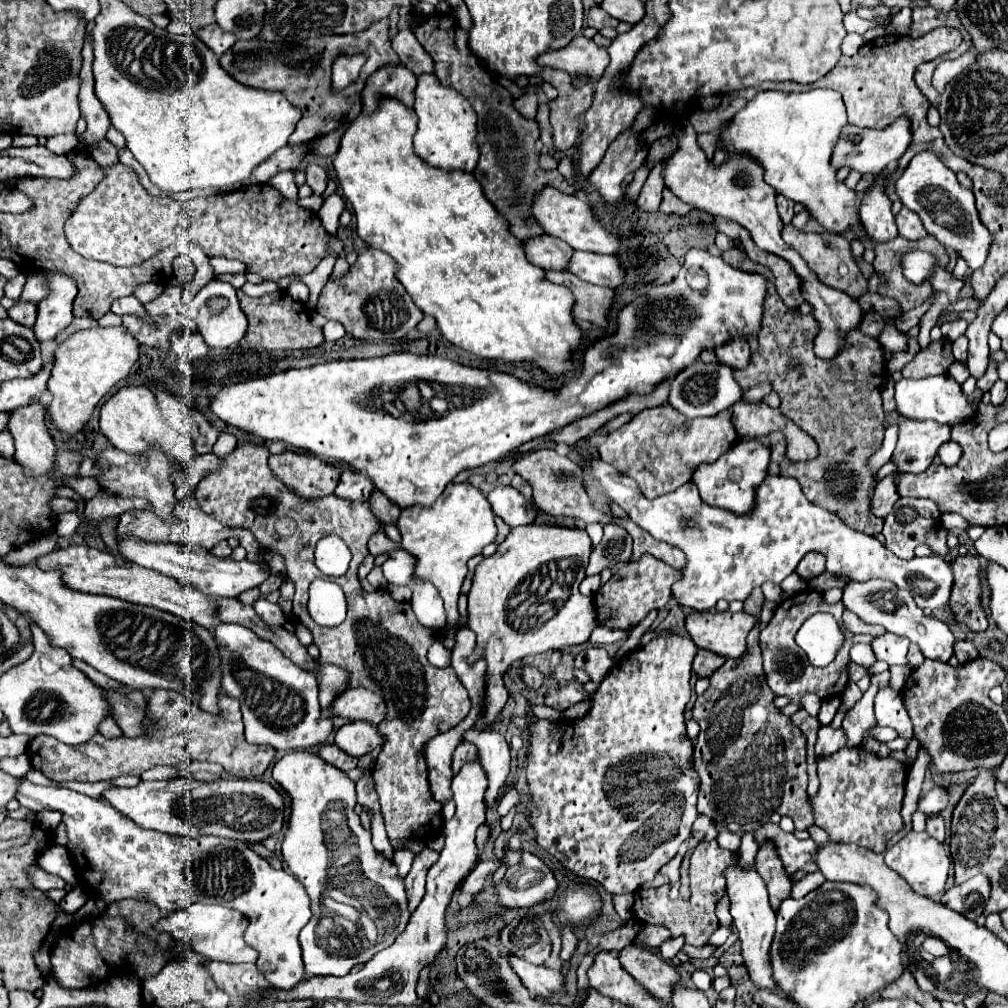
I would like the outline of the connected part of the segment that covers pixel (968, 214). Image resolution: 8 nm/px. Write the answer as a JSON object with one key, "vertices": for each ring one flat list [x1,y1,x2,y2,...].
{"vertices":[[926,151,910,161,910,165,896,181,896,193,900,195,904,207,920,215,926,231,934,235,946,249,956,251,958,257,968,263,970,271,976,271,984,265,992,245,992,233,982,225,978,217,974,193,962,187,956,179,956,173,948,169,934,153]]}

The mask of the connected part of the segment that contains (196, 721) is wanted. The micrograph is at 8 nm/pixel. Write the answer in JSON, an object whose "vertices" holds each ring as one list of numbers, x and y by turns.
{"vertices":[[156,689,148,701,148,715,158,719,158,729,154,733,142,735,138,739,118,737,104,739,100,733,92,737,86,745,66,745,48,735,38,735,28,745,28,755,32,767,42,771,46,777,64,781,102,781,120,775,140,775,156,765,178,765,182,761,212,761,220,763,232,777,256,779,262,777,270,767,276,751,268,745,250,745,244,739,244,725,240,703,228,695,220,695,220,715,208,715,200,711,198,697,184,697,174,691]]}

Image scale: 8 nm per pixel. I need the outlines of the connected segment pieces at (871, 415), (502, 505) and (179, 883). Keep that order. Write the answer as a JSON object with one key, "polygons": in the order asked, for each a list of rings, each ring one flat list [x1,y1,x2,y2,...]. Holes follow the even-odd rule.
{"polygons":[[[740,247,724,251,724,261,732,267,748,273,760,273,768,283,768,297,764,299,764,315,758,335,758,349,750,357,746,369,734,371,734,379,746,391,750,389,750,373,768,373,774,383,774,391,780,395,780,411,792,419,802,431,806,431,818,443,818,457,812,461,792,463,786,457,786,437,778,433,768,435,772,449,772,461,780,463,780,473,798,479,806,499,826,511,838,515,848,527,864,531,866,535,878,535,884,519,878,519,870,511,872,491,876,487,878,471,866,467,872,453,876,453,884,439,884,411,880,387,884,381,884,357,882,347,872,347,872,339,858,331,852,333,852,345,846,347,834,359,818,359,812,353,812,341,818,323,812,315,802,315,782,303,774,289,774,277,764,265,748,259],[796,363,796,365,792,365],[830,367,840,367,838,375,830,375]],[[496,485,488,493,488,501,490,501,494,513,498,517,502,517,502,521,508,523,510,527,530,525,530,523,534,523,534,519,538,515,534,505,528,499,524,499,514,487]],[[28,779,20,783,20,791,16,795,22,807,32,811,54,809,64,813,64,825,68,831,68,851,78,867,80,879,88,885,88,889,98,895,106,905,114,901,122,901,126,897,150,899,160,911,172,913,176,909,190,907,192,903,226,903,232,909,242,911,248,919,246,941,260,953,256,965,264,973,264,977,274,983,278,989,292,989,294,985,306,979,302,949,298,943,300,929,310,919,310,899,304,891,304,885,288,871,274,869,266,859,254,853,244,841,226,841,220,837,184,837,184,835,168,835,162,831,140,829,130,819,124,819,114,807,104,801,92,799,88,795,70,791,66,787,52,785,34,785]]]}

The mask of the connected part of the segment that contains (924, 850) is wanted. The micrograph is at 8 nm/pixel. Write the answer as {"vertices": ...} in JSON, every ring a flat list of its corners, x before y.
{"vertices":[[910,831,900,843,896,843,886,853,886,865,894,869,912,887,912,891,930,899,938,899,944,893,951,863,950,855,942,843,938,843,928,833,916,833,916,831]]}

